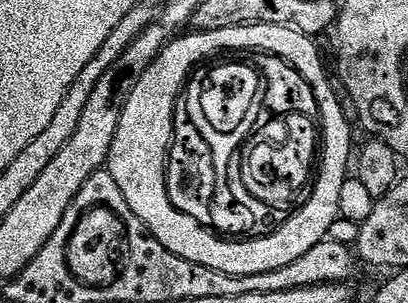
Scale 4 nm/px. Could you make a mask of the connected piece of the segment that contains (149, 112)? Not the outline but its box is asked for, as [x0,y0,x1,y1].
[107,24,355,276]

